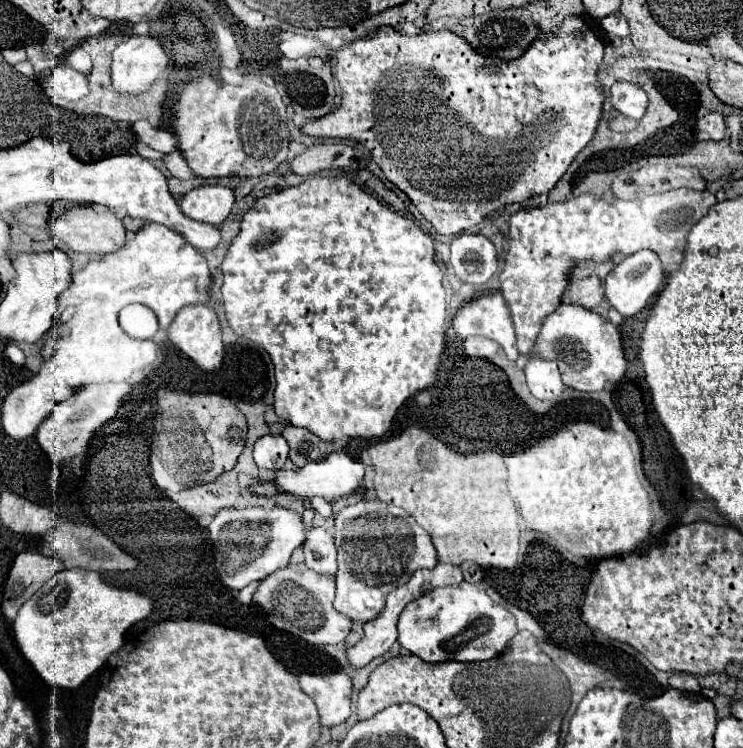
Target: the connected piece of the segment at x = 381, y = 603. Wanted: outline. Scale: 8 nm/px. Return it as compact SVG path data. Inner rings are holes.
M359 501L335 513L335 545L339 553L335 607L359 623L375 619L383 611L389 591L407 583L417 569L437 565L429 533L405 511L387 507L383 501Z

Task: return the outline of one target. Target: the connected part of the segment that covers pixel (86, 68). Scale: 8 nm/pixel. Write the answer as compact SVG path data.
M81 47L73 49L73 51L65 57L65 63L71 65L73 69L85 73L85 75L91 71L91 57L89 57L89 53L85 53Z

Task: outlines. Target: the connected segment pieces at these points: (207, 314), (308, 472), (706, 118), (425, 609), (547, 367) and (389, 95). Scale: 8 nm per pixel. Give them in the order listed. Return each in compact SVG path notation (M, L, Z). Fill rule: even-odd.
M187 305L169 325L169 339L203 371L219 369L225 349L221 327L209 305Z
M333 451L331 455L327 455L321 461L311 461L309 465L305 465L299 471L277 471L277 477L273 483L265 483L259 485L257 491L265 493L265 495L273 495L277 491L287 491L291 495L301 495L303 501L309 501L313 495L321 495L327 501L337 501L341 497L353 495L363 487L363 475L365 475L365 467L361 461L351 459L347 453L343 451Z
M721 113L703 115L703 117L697 121L697 127L699 127L699 131L705 131L713 141L721 141L721 139L727 135L725 117L723 117Z
M459 583L437 587L433 593L411 601L399 617L399 643L423 661L487 661L497 657L517 635L515 617L501 605L493 603L477 583Z
M531 359L525 367L525 375L529 389L537 399L553 399L565 391L555 361Z
M565 17L559 31L541 33L541 37L537 37L537 41L533 41L531 49L527 49L523 57L519 57L517 61L511 61L511 63L485 61L485 57L477 55L473 49L469 49L469 45L465 45L465 41L461 41L461 37L457 37L455 33L449 33L449 31L433 31L433 33L419 33L415 37L405 37L395 29L381 27L379 31L371 33L369 37L365 37L361 41L353 41L333 53L331 71L343 91L341 107L333 113L327 113L321 119L307 123L305 127L301 127L301 131L309 137L319 137L319 139L337 137L337 139L355 139L355 141L363 143L371 151L373 161L381 167L385 177L409 195L409 199L419 209L419 213L427 221L431 221L433 227L441 235L457 235L457 233L463 233L465 229L481 223L491 211L495 211L503 205L521 203L521 201L529 199L531 195L547 193L549 189L555 187L555 183L563 177L563 173L567 171L567 167L571 165L575 155L591 141L595 127L599 123L603 91L599 85L595 85L595 75L597 75L601 63L603 63L603 43L595 37L595 33L585 25L585 21L581 17ZM551 81L557 81L553 85L557 85L557 89L565 89L565 91L547 91L547 85Z

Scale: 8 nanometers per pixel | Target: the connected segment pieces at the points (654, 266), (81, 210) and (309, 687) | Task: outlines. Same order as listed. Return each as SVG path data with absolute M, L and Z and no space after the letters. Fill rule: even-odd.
M649 249L629 255L623 263L627 263L627 277L607 277L605 279L605 297L609 299L611 307L615 307L623 317L631 317L631 315L639 313L643 307L647 307L651 297L661 289L663 279L665 279L665 269L663 269L657 253L653 253Z
M77 207L77 209L65 211L61 215L53 215L49 221L49 231L55 239L65 243L71 251L91 253L95 257L115 253L127 241L125 225L115 217L113 211L109 211L105 207Z
M301 673L301 689L315 701L321 727L345 723L351 709L351 679L337 673Z

